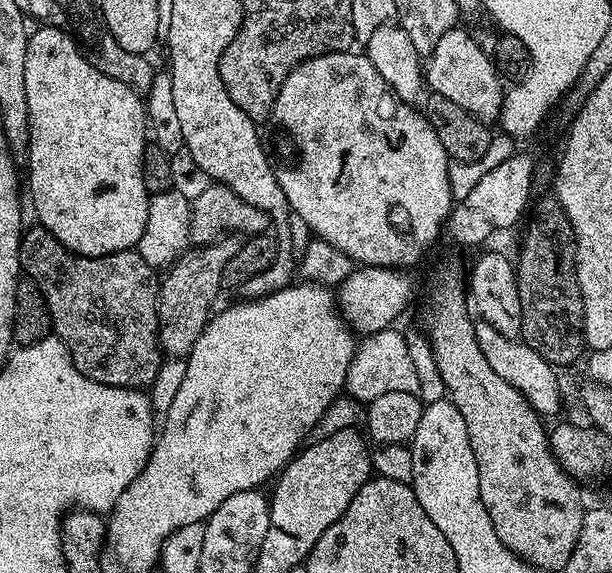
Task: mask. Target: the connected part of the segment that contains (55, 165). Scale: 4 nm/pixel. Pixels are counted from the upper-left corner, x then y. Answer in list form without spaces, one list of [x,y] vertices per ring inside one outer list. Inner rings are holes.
[[[40,26],[29,35],[26,46],[26,110],[28,111],[28,180],[26,176],[26,192],[32,195],[32,208],[36,211],[39,227],[45,228],[62,246],[80,256],[105,256],[115,252],[127,252],[135,249],[136,243],[142,238],[146,230],[148,217],[149,195],[142,182],[142,158],[144,150],[150,140],[150,125],[145,101],[141,93],[131,88],[128,83],[118,78],[106,78],[102,70],[94,70],[90,62],[80,52],[76,41],[62,30]]]

